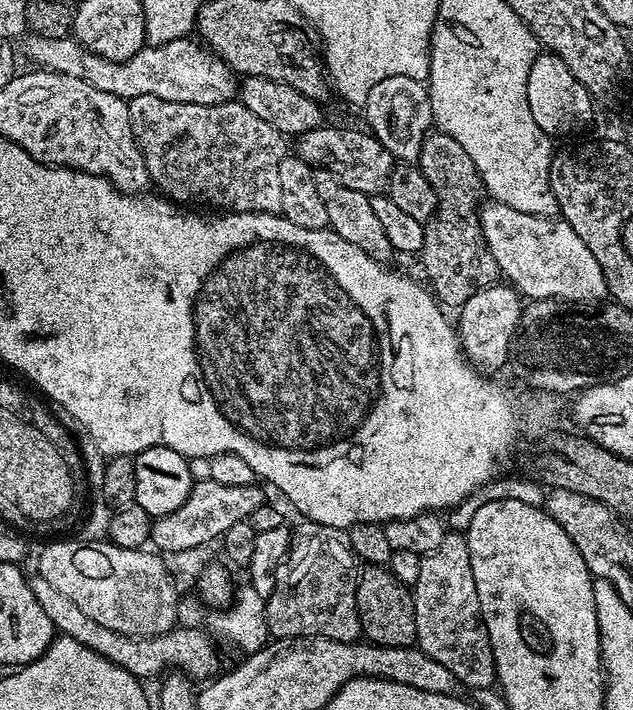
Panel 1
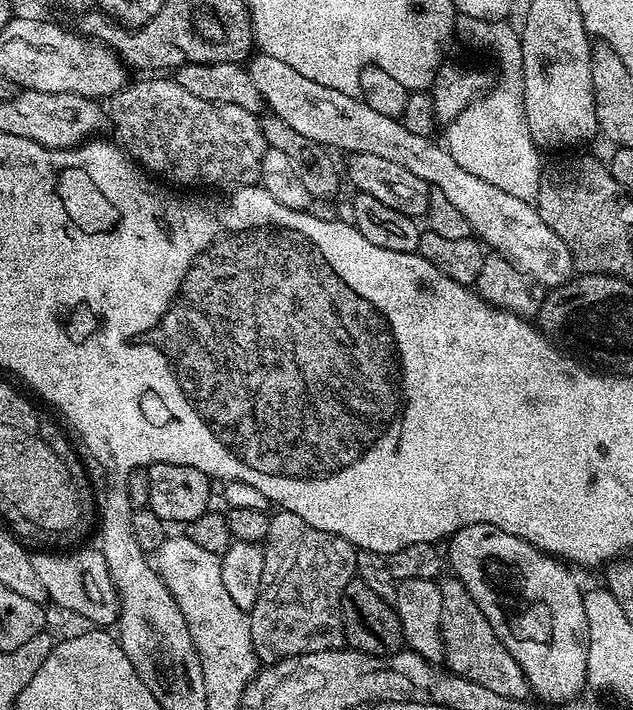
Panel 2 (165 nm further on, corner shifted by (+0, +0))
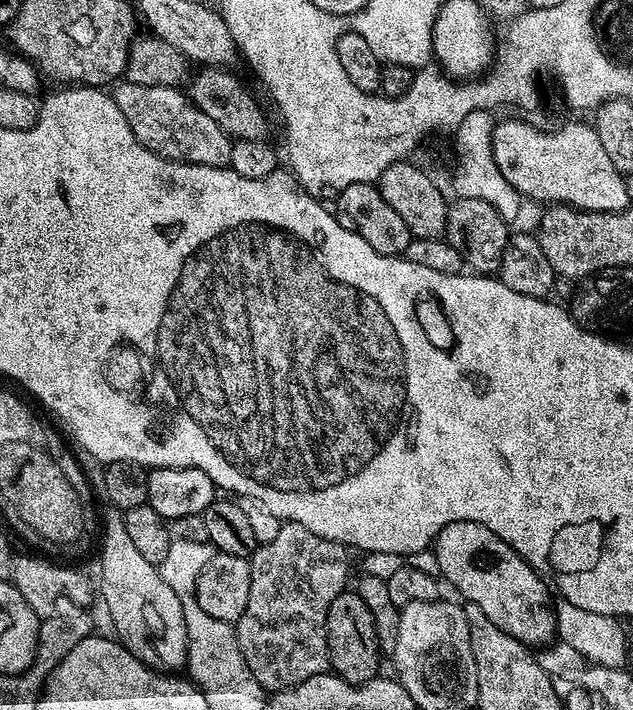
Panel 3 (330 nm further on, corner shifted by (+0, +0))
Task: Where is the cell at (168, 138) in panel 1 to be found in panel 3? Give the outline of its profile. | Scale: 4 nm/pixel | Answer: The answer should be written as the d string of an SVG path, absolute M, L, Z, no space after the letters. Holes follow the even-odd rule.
M124 80L117 83L115 88L113 100L146 150L167 160L187 164L211 168L222 168L228 164L234 143L232 137L222 130L222 126L218 126L218 122L214 122L214 118L210 118L210 114L202 114L202 110L198 110L179 87L142 86Z

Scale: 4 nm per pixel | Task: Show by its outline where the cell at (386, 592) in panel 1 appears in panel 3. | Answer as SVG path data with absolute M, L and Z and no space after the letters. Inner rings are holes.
M345 590L330 602L328 621L328 662L331 671L341 676L348 684L365 684L377 679L382 653L378 630L374 626L374 614L370 614L370 606L362 602L359 591Z

